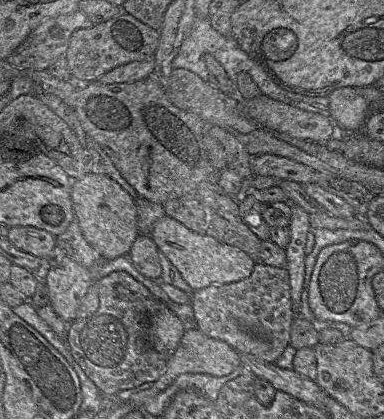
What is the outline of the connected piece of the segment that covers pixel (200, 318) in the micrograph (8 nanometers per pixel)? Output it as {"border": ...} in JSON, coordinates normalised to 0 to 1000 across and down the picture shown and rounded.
{"border":[[[667,628],[648,661],[620,673],[555,678],[497,699],[495,726],[510,785],[578,811],[625,845],[656,845],[716,866],[755,823],[766,759],[758,675],[740,637]]]}

